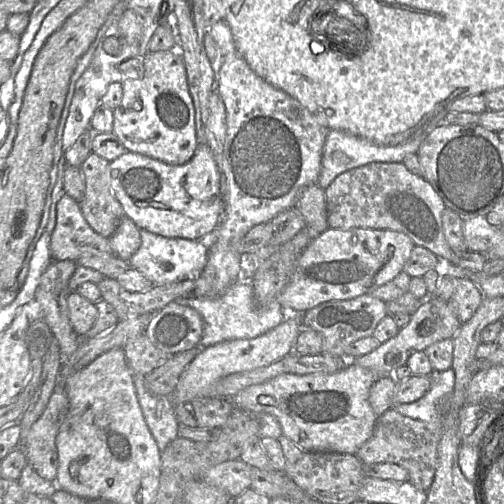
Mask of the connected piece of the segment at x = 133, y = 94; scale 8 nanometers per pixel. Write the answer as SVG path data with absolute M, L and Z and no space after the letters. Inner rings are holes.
M179 50L148 51L140 58L140 76L126 78L122 86L122 100L113 110L113 133L127 152L143 154L170 165L190 161L198 146L198 136L186 67Z

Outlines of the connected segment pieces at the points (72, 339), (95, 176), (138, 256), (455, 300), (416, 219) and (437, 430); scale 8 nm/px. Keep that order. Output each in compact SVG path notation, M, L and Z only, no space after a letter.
M53 260L41 277L34 306L43 314L53 336L59 343L62 364L80 346L81 338L75 332L67 306L69 280L78 264L73 260Z
M91 152L80 167L85 181L80 209L89 226L106 238L114 234L125 217L123 207L111 189L109 163Z
M141 229L141 246L130 258L130 265L144 274L154 285L164 286L199 277L204 270L209 249L200 241L167 238Z
M453 277L454 293L450 299L461 323L468 321L481 304L484 295L470 279Z
M374 162L339 174L324 190L329 228L349 230L352 228L388 229L406 234L417 246L422 246L437 257L457 266L457 255L447 243L442 226L442 214L446 209L441 197L423 177L410 172L403 162Z
M391 408L380 415L374 431L355 453L363 464L392 463L406 469L409 483L427 492L434 480L437 468L437 447L442 436L442 420L424 422L399 414Z

